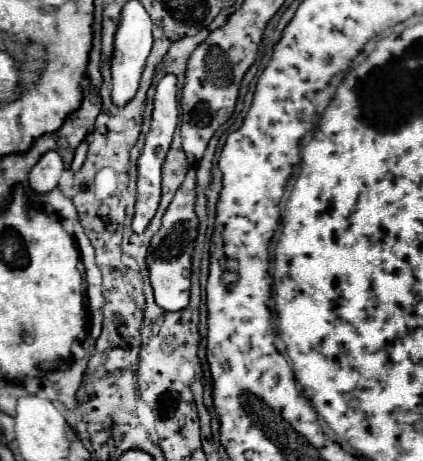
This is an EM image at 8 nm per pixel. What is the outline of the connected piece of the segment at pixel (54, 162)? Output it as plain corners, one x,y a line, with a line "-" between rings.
48,150
38,160
38,164
30,170
30,186
36,192
50,192
52,188
58,186
62,170
64,170
64,164
60,154
56,150

